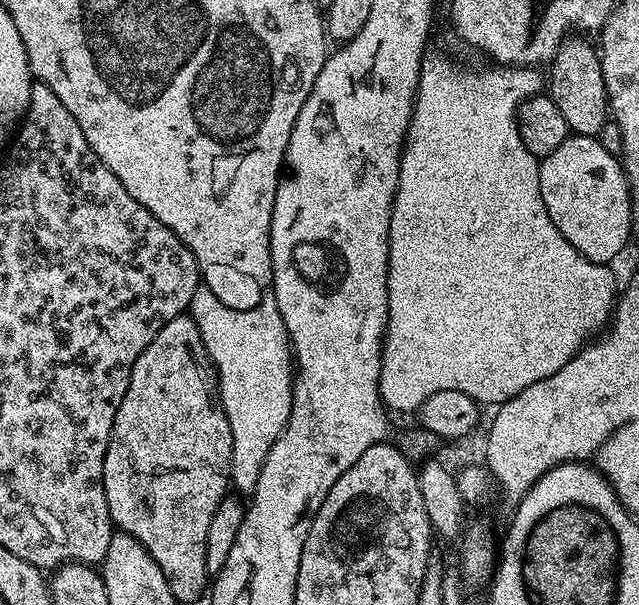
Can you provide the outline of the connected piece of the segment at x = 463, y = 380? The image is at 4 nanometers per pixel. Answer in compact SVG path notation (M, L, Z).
M425 56L420 66L420 82L416 92L416 106L412 109L412 122L404 139L404 154L400 156L398 191L390 215L388 236L388 326L384 332L384 353L380 356L380 400L389 410L415 414L434 391L462 391L481 406L499 406L512 398L513 393L538 383L558 371L575 353L584 348L593 335L599 334L609 324L618 296L616 277L608 265L596 265L582 256L577 249L554 227L554 219L542 203L540 190L540 161L524 146L520 129L516 125L516 112L521 101L535 96L540 85L541 70L536 67L513 67L497 64L481 73L459 69L444 57Z

